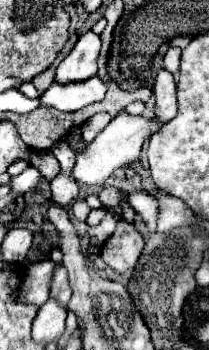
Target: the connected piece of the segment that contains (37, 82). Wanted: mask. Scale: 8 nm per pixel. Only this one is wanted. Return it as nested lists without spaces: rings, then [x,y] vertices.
[[[52,65],[32,80],[32,84],[36,86],[36,90],[38,90],[38,94],[40,94],[40,96],[44,94],[44,92],[50,87],[52,83],[48,82],[48,76],[50,76],[50,72],[54,72],[54,66]]]

